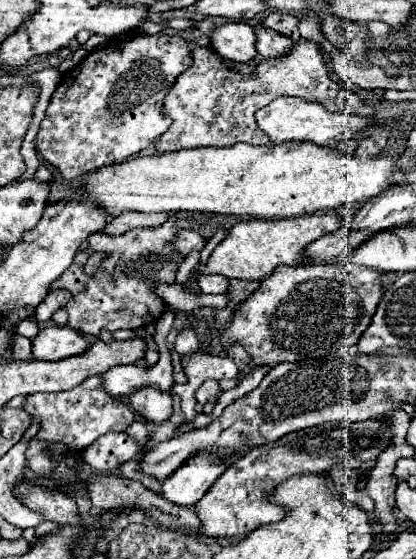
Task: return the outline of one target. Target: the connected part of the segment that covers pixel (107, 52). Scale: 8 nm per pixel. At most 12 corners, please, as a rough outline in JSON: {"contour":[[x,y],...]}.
{"contour":[[110,40],[62,76],[36,134],[74,180],[170,126],[188,42]]}

